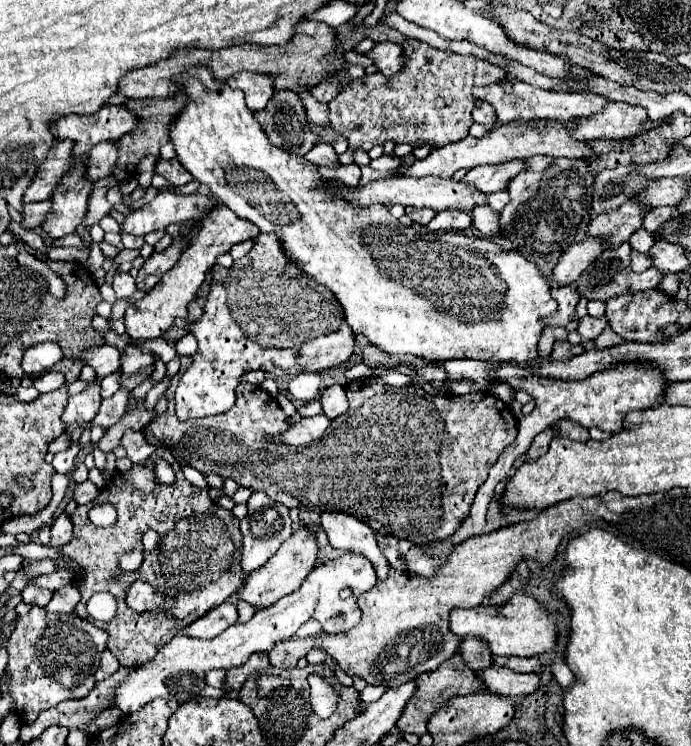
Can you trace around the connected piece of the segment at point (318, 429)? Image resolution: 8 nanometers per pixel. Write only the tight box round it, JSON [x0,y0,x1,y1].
[276,413,332,445]

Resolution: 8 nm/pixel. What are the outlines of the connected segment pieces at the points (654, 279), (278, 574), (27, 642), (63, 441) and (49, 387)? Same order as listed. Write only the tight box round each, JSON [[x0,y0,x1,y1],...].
[[574,243,664,301],[238,525,318,609],[8,605,108,723],[48,429,72,453],[34,371,64,393]]

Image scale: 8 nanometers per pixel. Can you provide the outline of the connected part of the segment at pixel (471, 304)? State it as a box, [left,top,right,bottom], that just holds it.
[170,67,558,363]

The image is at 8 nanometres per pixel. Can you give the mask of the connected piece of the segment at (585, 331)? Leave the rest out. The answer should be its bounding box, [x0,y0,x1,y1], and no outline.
[578,315,608,341]

